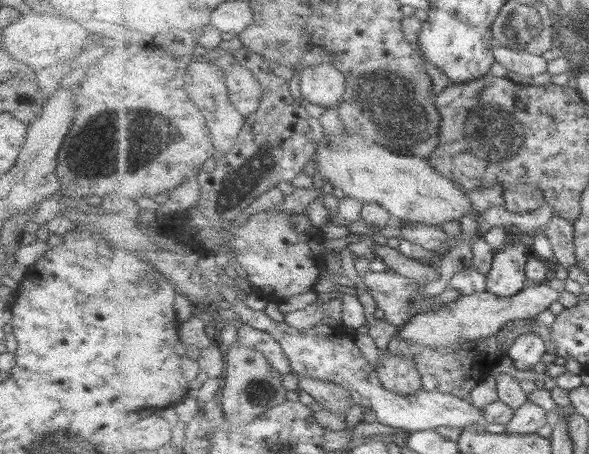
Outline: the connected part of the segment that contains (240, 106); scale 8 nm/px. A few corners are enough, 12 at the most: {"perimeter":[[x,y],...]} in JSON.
{"perimeter":[[218,48],[200,57],[225,71],[229,96],[246,118],[261,104],[254,72]]}

